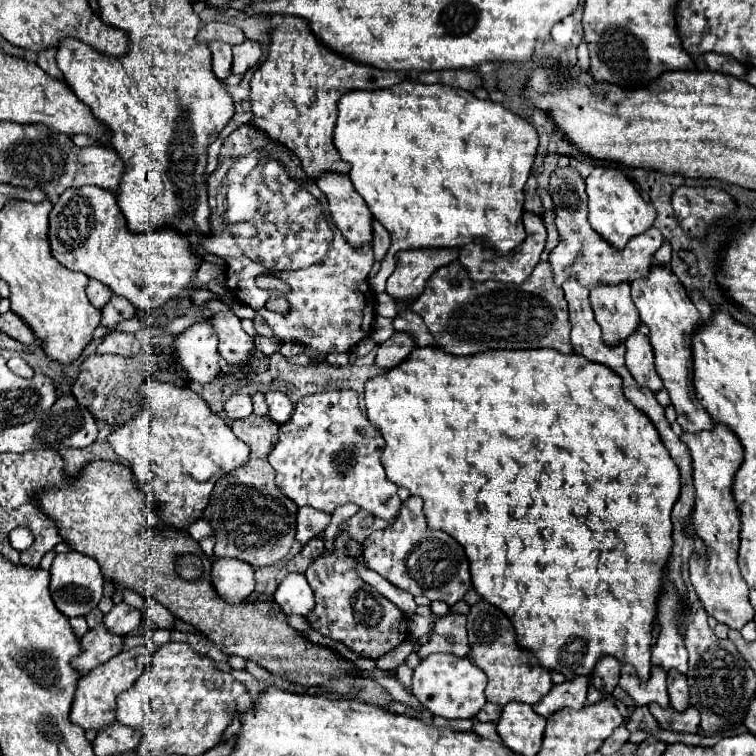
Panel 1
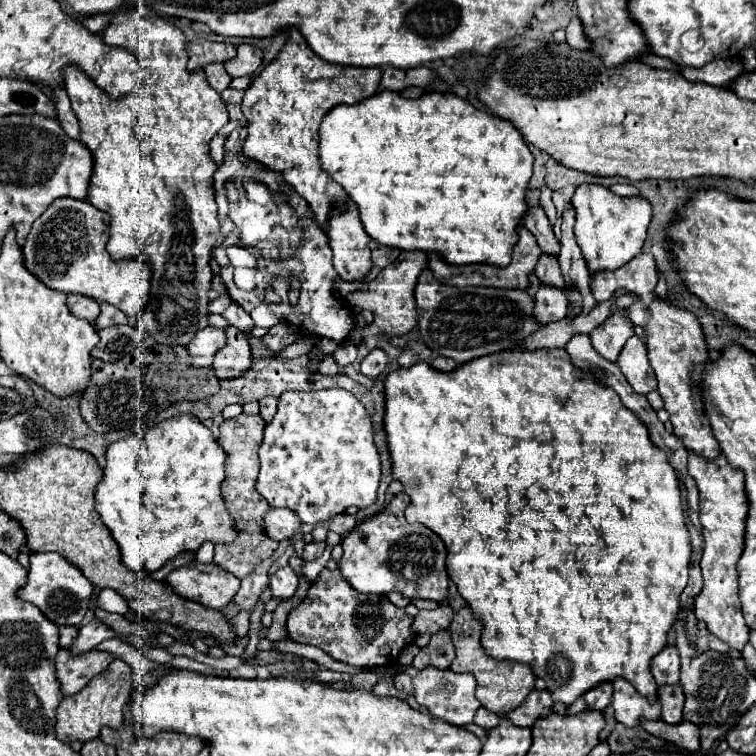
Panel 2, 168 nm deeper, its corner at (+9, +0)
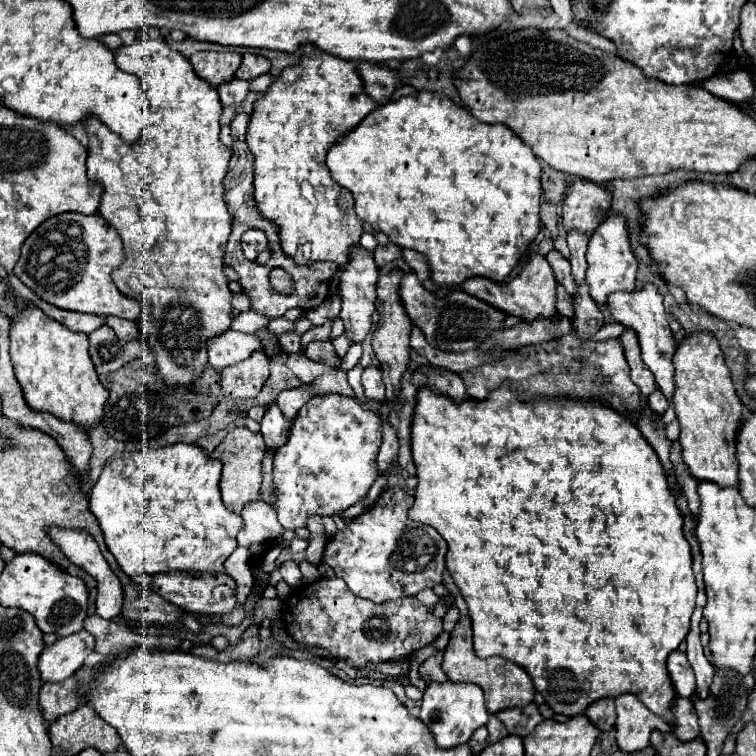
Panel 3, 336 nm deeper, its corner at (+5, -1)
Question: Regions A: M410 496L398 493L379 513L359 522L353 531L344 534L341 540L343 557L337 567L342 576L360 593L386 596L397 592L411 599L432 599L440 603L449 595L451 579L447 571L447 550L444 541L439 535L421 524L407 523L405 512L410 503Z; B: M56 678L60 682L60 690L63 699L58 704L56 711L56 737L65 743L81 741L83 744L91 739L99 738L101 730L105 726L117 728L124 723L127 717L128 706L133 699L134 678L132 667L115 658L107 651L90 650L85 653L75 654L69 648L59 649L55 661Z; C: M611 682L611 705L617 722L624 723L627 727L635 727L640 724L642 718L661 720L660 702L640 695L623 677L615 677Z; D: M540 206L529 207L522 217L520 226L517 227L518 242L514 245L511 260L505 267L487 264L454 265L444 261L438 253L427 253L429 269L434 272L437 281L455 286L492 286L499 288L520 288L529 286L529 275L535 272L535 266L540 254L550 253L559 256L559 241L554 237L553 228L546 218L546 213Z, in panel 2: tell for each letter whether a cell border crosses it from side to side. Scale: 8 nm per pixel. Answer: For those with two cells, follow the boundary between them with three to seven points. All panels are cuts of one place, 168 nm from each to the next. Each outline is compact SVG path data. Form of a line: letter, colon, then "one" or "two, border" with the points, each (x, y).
A: one
B: two, border (115, 658), (77, 692), (63, 696)
C: one
D: two, border (521, 224), (533, 234), (539, 248), (543, 252)

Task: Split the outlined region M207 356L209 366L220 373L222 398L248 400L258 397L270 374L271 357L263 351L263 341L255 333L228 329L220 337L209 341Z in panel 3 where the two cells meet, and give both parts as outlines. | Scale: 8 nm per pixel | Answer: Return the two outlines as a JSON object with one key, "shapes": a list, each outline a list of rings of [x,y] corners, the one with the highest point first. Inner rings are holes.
{"shapes":[[[[228,329],[224,334],[220,334],[220,337],[209,341],[207,349],[209,366],[220,373],[221,370],[228,369],[228,366],[243,362],[257,350],[263,350],[263,341],[255,333]]],[[[263,350],[220,372],[222,398],[248,400],[258,397],[270,374],[271,357]]]]}

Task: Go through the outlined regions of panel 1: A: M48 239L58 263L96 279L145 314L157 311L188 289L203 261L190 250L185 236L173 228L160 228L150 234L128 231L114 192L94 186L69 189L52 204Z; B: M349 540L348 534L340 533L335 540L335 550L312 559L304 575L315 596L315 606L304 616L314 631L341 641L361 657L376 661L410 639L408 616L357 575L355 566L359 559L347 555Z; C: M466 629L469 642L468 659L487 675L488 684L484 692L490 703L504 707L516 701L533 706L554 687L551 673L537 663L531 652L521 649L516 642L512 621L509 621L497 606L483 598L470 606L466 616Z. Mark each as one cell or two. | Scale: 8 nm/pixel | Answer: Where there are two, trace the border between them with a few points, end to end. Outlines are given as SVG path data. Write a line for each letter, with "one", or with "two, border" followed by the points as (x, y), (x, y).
A: one
B: one
C: one

